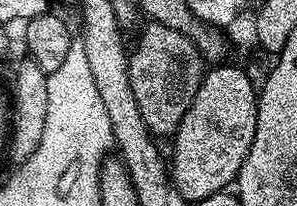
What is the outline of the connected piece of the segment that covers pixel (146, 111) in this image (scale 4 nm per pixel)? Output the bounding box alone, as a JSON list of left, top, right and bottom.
[129,22,205,138]

